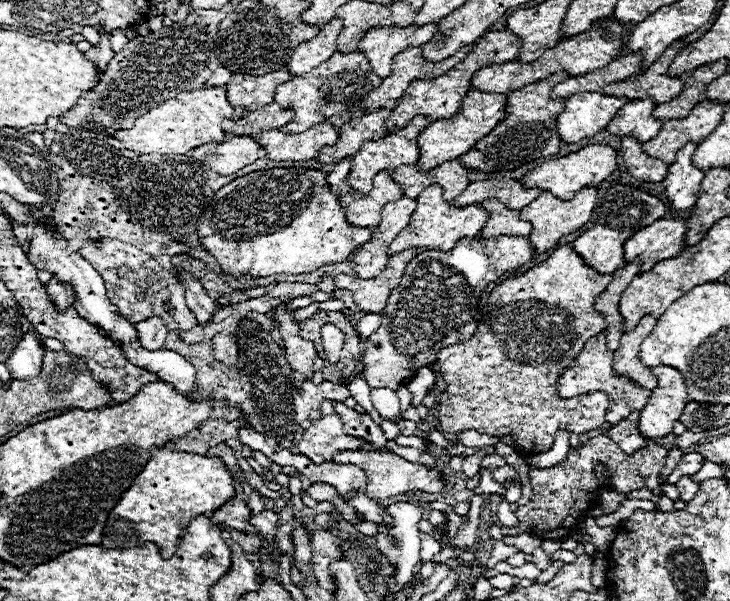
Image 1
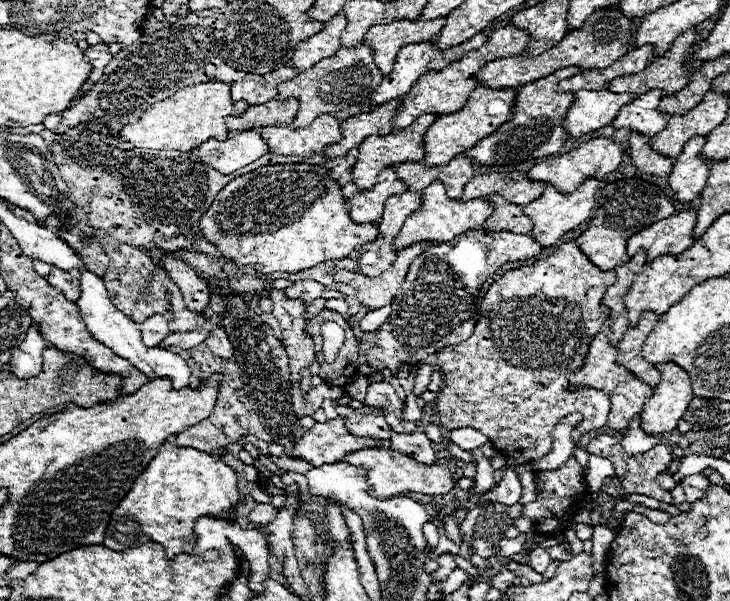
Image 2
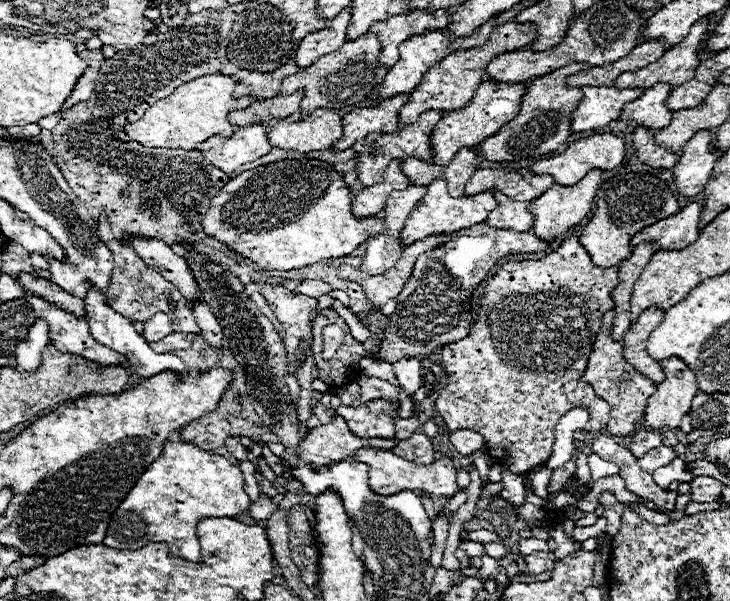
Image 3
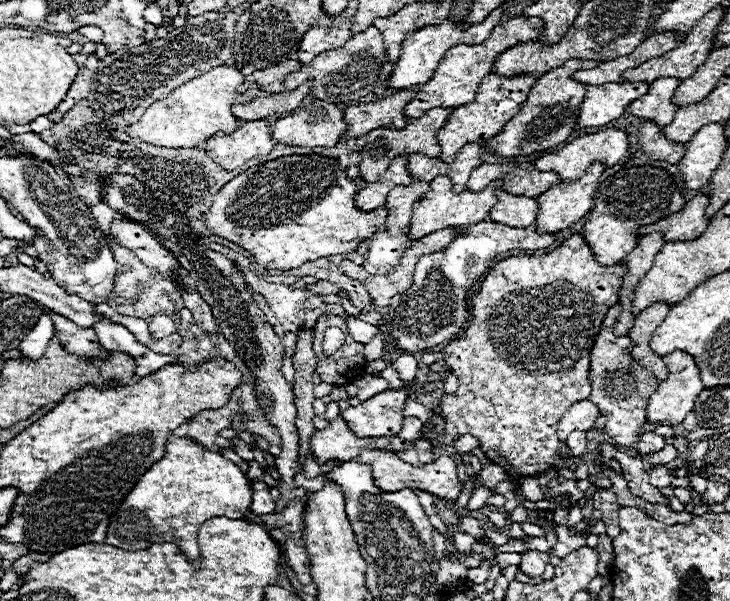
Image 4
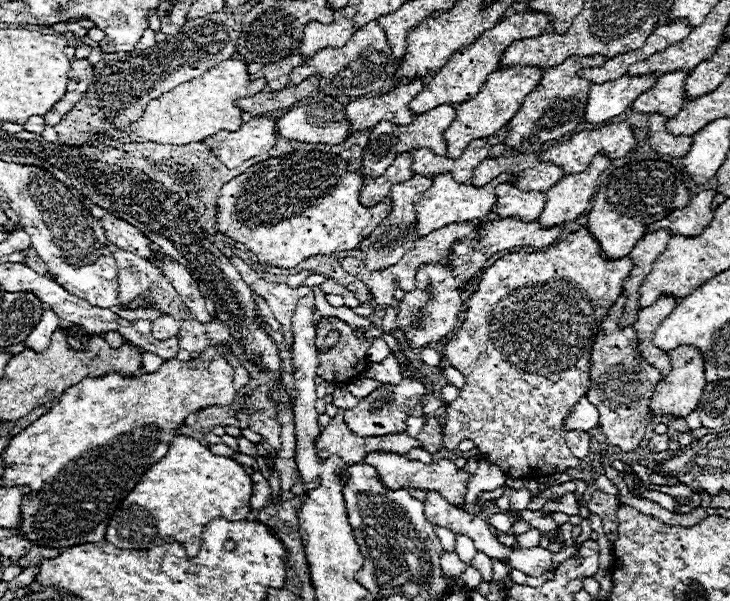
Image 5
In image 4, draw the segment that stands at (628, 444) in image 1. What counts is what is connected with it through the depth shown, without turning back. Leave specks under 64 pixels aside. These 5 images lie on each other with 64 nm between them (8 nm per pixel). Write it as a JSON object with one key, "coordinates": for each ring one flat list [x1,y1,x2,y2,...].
{"coordinates":[[644,432,642,436,640,436,640,440,636,442,636,450,638,450,638,454,652,454,652,452,656,452,656,450,662,450,666,446,666,438,664,436,658,436,658,434,654,434,654,432]]}

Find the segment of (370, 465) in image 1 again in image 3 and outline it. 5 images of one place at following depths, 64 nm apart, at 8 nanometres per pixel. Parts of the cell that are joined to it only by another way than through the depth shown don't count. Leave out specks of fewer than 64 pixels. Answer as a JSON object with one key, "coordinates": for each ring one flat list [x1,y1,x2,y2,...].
{"coordinates":[[362,448,352,456,354,462,364,462,370,466,370,474,368,474,368,482,370,488,380,494,380,496,390,496,402,490,422,490,426,494,434,494,434,496,454,496,458,486,456,486,456,468,452,464,452,460,442,458,436,460,434,464,416,464,410,462,402,456,396,456,390,450,380,450,380,448]]}

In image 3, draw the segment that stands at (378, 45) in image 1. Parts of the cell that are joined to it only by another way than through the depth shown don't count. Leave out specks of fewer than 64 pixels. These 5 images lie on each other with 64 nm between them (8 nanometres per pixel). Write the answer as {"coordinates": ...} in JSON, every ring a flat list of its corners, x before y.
{"coordinates":[[416,10,412,14,400,14,390,18,388,22,376,22,370,32,374,32,380,40,380,62,384,68,392,68,398,62,398,46,414,34,432,32,444,28,448,24,448,16,444,10,436,14,428,14,426,10]]}

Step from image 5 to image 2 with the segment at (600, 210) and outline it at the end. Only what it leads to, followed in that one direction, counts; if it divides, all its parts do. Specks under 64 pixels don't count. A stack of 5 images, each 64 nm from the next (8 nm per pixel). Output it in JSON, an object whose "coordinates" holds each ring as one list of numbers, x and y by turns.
{"coordinates":[[638,178,616,180,598,190,594,218,590,226,584,230,584,234,576,238,576,244,594,266,598,266,604,272,614,270,616,266,622,266,630,260,626,256,626,242,630,236,672,214,674,214,674,206,658,186,652,186]]}

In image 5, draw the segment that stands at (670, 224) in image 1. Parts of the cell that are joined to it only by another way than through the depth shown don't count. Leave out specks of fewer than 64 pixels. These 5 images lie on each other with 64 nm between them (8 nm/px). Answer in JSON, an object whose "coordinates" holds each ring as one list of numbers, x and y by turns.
{"coordinates":[[704,190,696,196,692,196,688,206,684,206,680,210,674,210,668,218,664,218,660,222,650,224,648,232,668,228,672,236,676,236,676,234,680,234,680,236,698,236,698,234,702,234,706,230,706,226,710,224,712,216,714,216,714,212,710,208,712,198,714,198,714,190]]}

